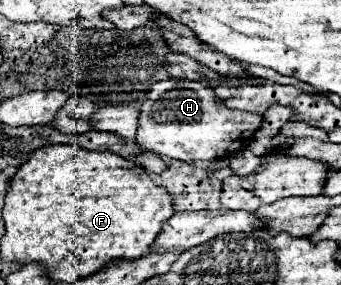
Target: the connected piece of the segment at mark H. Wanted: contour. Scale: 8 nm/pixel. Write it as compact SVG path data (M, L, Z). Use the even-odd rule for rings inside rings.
M166 79L154 83L146 101L142 103L134 143L144 151L152 151L162 157L166 155L184 163L212 161L244 149L246 141L260 129L260 125L260 115L226 109L224 105L216 103L214 89L204 87L200 81Z

